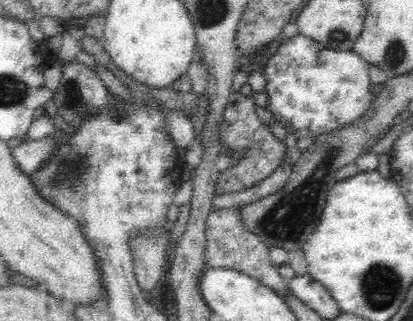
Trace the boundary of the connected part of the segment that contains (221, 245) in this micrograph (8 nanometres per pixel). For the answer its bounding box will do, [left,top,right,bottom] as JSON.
[205,206,290,298]

